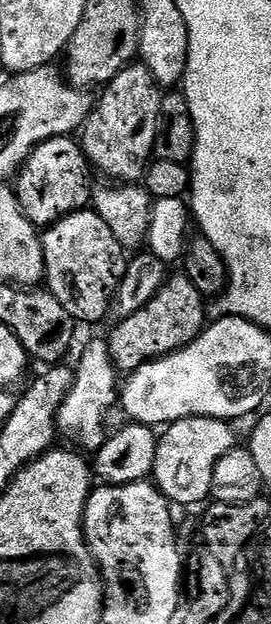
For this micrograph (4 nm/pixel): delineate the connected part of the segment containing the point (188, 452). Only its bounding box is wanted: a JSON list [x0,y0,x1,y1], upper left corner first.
[153,417,237,507]

